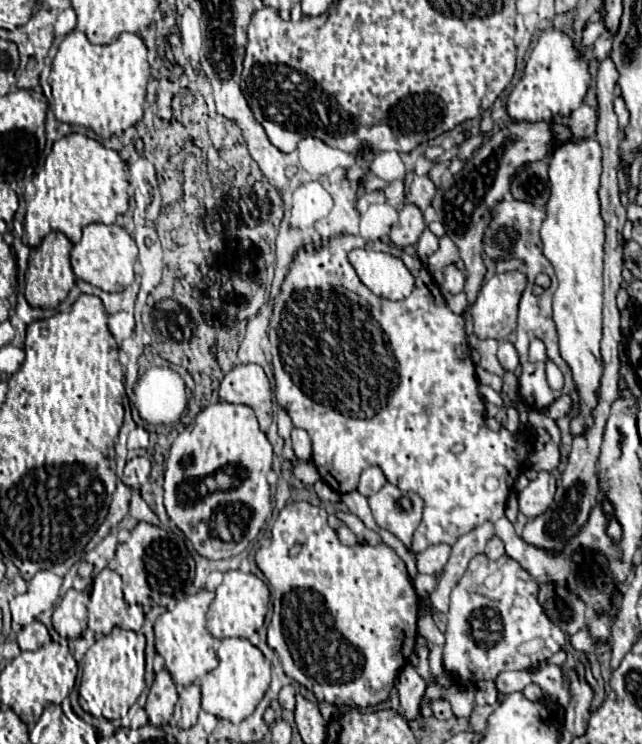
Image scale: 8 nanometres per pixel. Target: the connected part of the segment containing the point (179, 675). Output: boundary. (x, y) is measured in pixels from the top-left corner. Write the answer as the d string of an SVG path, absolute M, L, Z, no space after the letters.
M200 589L198 593L178 601L178 605L172 611L166 611L154 623L156 651L164 657L166 669L170 671L176 685L190 685L218 665L216 651L212 647L214 637L206 629L206 611L212 599L214 599L214 591Z

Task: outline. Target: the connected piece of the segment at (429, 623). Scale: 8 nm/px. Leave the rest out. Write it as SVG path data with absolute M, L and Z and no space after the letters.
M422 611L420 617L418 617L418 633L424 635L430 643L438 643L440 647L442 647L442 643L444 643L444 635L440 633L440 629L434 625L432 617L430 617L426 611Z

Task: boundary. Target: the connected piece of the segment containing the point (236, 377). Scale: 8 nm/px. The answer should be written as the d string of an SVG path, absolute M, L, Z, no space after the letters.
M248 363L248 365L236 365L220 383L220 399L228 401L228 403L244 403L248 407L254 409L260 429L266 431L272 423L272 389L270 389L270 381L264 373L264 369L256 363Z

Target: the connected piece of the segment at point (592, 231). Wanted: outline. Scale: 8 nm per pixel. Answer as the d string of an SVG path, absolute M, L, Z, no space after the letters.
M554 125L556 139L562 143L548 163L552 195L546 205L546 219L540 229L544 243L544 257L552 263L558 289L554 293L554 323L560 337L560 355L572 371L578 391L578 415L570 421L572 437L584 435L592 427L592 413L596 409L600 377L602 377L602 257L604 257L604 221L600 217L598 187L602 173L602 151L598 141L570 141L566 127Z

